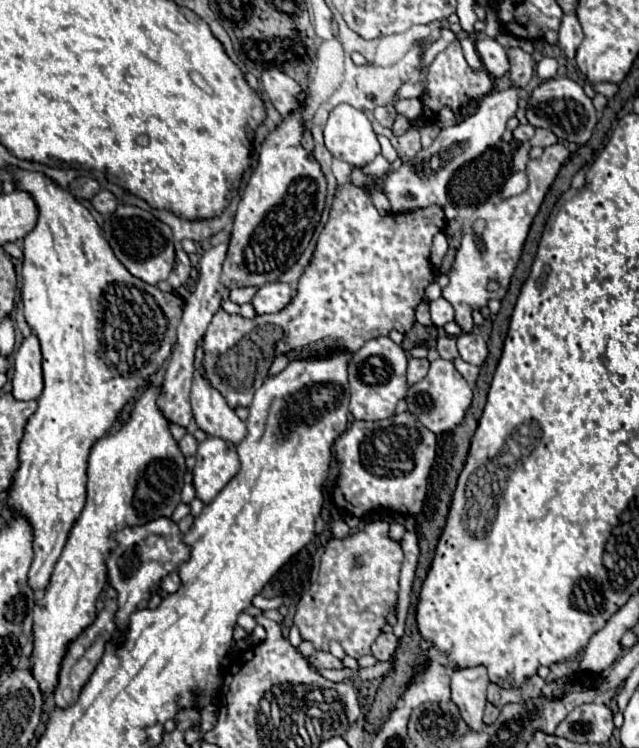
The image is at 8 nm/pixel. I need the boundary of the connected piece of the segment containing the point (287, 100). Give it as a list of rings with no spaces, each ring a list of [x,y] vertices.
[[[269,68],[263,72],[261,82],[263,82],[263,88],[265,88],[269,100],[273,102],[275,110],[281,116],[287,116],[297,106],[295,94],[297,94],[297,90],[301,90],[301,86],[293,78],[289,78],[285,72],[281,72],[277,68]]]

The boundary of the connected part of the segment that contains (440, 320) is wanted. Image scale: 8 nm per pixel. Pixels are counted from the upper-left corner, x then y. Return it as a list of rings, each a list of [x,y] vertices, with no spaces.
[[[445,298],[433,300],[433,302],[429,302],[429,306],[431,306],[431,318],[433,318],[435,326],[445,326],[447,322],[451,322],[455,318],[455,310]]]

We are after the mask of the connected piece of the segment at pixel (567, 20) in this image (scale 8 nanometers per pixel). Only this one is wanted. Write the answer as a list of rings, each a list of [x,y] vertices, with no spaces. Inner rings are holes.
[[[565,14],[561,20],[561,26],[559,26],[559,46],[563,48],[567,58],[575,56],[575,50],[581,44],[581,38],[583,38],[583,30],[581,30],[577,16]]]

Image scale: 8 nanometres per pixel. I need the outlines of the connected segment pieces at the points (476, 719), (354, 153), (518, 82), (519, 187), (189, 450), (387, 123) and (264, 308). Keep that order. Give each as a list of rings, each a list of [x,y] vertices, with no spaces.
[[[475,666],[469,670],[455,670],[451,674],[451,700],[457,704],[465,724],[479,732],[483,730],[483,710],[485,710],[485,692],[487,692],[487,670]]]
[[[349,104],[331,110],[323,134],[327,150],[351,166],[365,166],[379,154],[379,142],[369,118]]]
[[[509,48],[509,60],[511,60],[511,80],[515,86],[525,88],[525,84],[531,80],[533,76],[533,68],[535,68],[535,58],[525,52],[523,48]]]
[[[517,172],[517,174],[513,174],[513,176],[505,182],[505,186],[503,186],[501,194],[503,194],[505,198],[509,198],[509,196],[515,196],[515,194],[525,192],[525,190],[527,190],[527,186],[529,186],[527,174],[525,174],[525,172]]]
[[[185,434],[185,436],[181,438],[179,446],[181,446],[181,452],[183,452],[185,456],[191,456],[191,454],[197,452],[197,440],[195,440],[193,434]]]
[[[377,106],[377,108],[375,108],[375,120],[377,120],[381,126],[385,126],[385,128],[391,128],[391,126],[393,126],[395,116],[397,116],[395,108],[389,108],[389,106]]]
[[[271,282],[265,284],[257,290],[255,298],[253,298],[253,306],[257,310],[257,314],[271,314],[271,312],[279,312],[281,308],[285,308],[291,300],[293,292],[291,286],[285,282]]]

